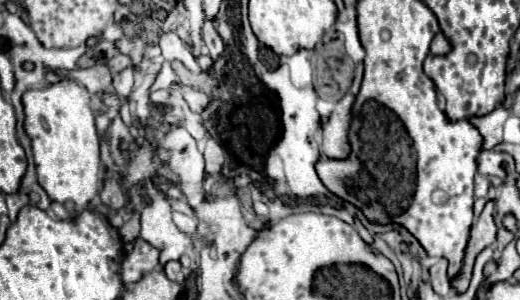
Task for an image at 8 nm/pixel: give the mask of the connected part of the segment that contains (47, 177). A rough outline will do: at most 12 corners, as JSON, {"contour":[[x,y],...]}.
{"contour":[[89,92],[23,94],[37,178],[59,220],[101,188]]}

